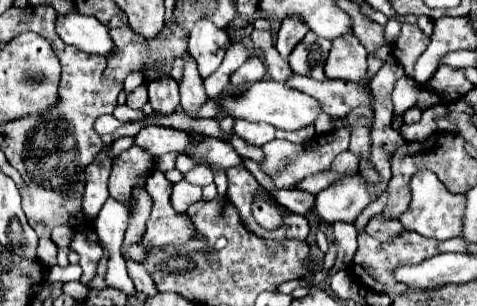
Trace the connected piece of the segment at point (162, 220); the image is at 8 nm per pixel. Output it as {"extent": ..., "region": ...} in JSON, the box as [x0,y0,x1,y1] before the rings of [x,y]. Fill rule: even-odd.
{"extent":[144,170,196,248],"region":[[[154,170],[146,180],[146,192],[152,198],[152,212],[146,224],[144,244],[149,248],[162,248],[166,244],[182,244],[196,232],[188,214],[178,214],[170,202],[172,184],[164,172]]]}

